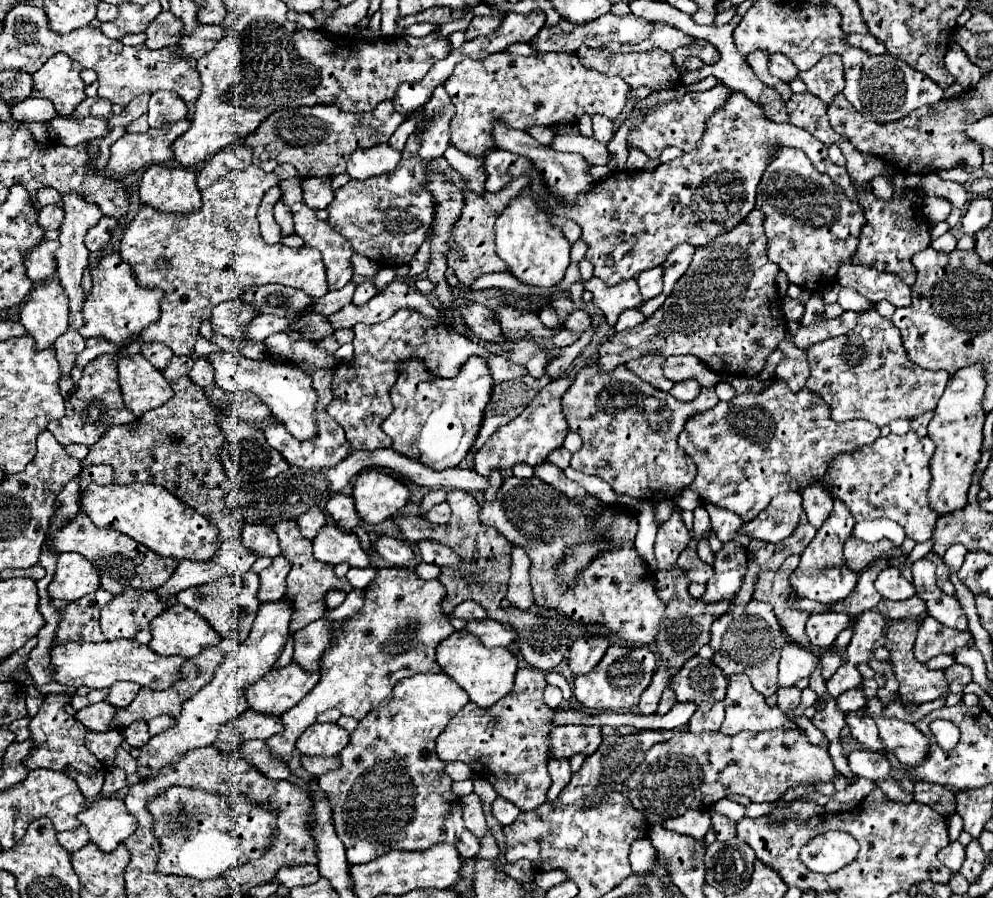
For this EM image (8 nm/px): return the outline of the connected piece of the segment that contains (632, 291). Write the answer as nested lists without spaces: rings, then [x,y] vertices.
[[[593,276],[589,280],[583,280],[581,284],[585,290],[593,292],[593,304],[605,314],[605,320],[609,322],[609,326],[613,326],[617,322],[621,310],[639,308],[643,304],[635,278],[623,280],[615,286],[607,286],[603,280]]]

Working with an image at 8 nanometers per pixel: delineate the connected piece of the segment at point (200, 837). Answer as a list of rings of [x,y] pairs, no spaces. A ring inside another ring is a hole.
[[[181,786],[169,788],[149,804],[155,820],[155,834],[161,842],[157,870],[161,874],[177,874],[189,878],[217,878],[241,862],[259,858],[269,846],[275,830],[273,812],[253,806],[249,798],[205,794],[201,790],[185,790]]]

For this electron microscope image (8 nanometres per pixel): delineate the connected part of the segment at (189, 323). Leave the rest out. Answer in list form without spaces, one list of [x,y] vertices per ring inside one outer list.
[[[251,164],[249,168],[241,170],[241,172],[229,172],[225,178],[221,178],[219,182],[215,182],[213,186],[209,186],[209,190],[203,190],[203,208],[199,212],[193,212],[193,214],[161,214],[161,212],[155,212],[153,208],[149,206],[143,206],[137,216],[133,218],[133,222],[129,224],[123,240],[121,240],[121,258],[131,264],[133,272],[135,272],[135,278],[137,278],[137,284],[141,288],[161,288],[165,294],[163,294],[163,302],[161,302],[161,320],[155,322],[153,326],[149,326],[149,330],[143,330],[143,336],[141,340],[143,342],[161,342],[161,344],[167,344],[175,356],[191,356],[193,354],[193,346],[195,346],[195,340],[197,340],[197,334],[199,334],[199,326],[203,320],[209,320],[211,318],[211,310],[221,304],[221,302],[227,302],[227,300],[235,300],[235,298],[241,298],[245,294],[247,288],[251,286],[261,286],[261,284],[283,284],[283,286],[291,286],[291,288],[299,288],[303,292],[307,292],[309,296],[313,298],[319,298],[327,292],[327,280],[325,280],[325,268],[323,268],[323,262],[321,262],[321,254],[317,250],[309,250],[309,248],[289,248],[289,246],[283,246],[283,244],[265,244],[261,234],[259,234],[259,222],[255,218],[257,214],[257,206],[263,198],[263,194],[271,188],[271,186],[277,186],[279,184],[279,176],[273,174],[273,172],[265,172],[261,170],[259,166]]]

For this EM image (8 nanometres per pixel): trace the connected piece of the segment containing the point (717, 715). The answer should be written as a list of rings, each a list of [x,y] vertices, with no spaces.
[[[713,702],[713,704],[699,704],[695,714],[689,720],[689,730],[701,732],[701,730],[719,730],[721,722],[725,716],[723,702]]]

